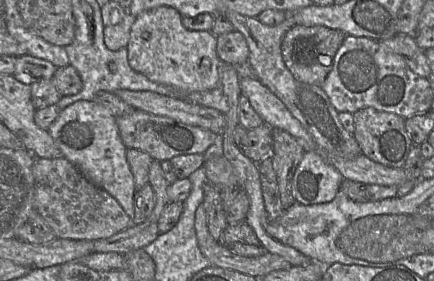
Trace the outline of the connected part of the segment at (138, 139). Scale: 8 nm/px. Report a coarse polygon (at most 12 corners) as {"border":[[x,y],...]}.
{"border":[[139,109],[116,117],[127,148],[160,162],[204,154],[218,136]]}

